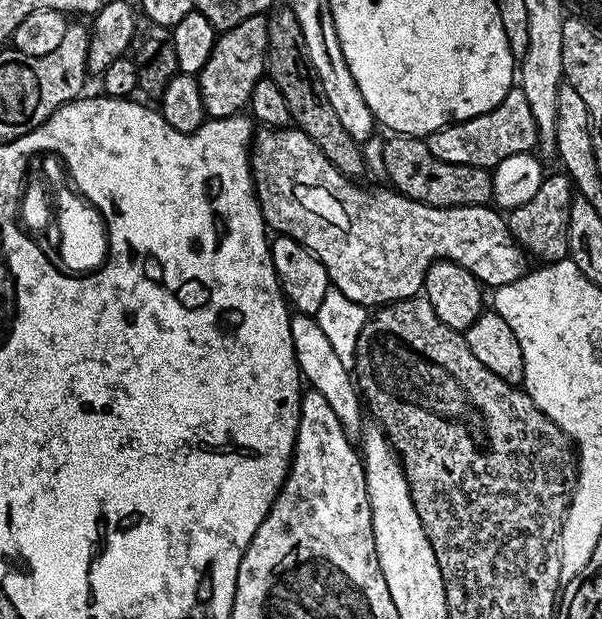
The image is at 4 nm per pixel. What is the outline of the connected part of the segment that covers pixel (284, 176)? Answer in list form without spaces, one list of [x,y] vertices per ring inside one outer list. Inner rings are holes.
[[[295,126],[261,127],[250,145],[250,163],[256,201],[260,204],[265,225],[273,233],[294,238],[306,246],[306,250],[313,252],[322,266],[326,266],[329,285],[342,290],[350,302],[383,306],[419,296],[426,274],[435,260],[449,260],[470,270],[470,274],[474,274],[481,285],[492,290],[525,275],[524,249],[510,234],[507,219],[488,204],[439,208],[412,200],[387,187],[376,188],[373,192],[368,188],[360,189],[357,181],[341,174],[330,158],[326,158],[326,154],[322,154],[322,150],[310,142],[307,134]]]

